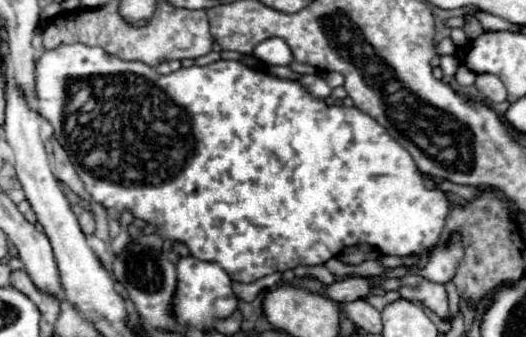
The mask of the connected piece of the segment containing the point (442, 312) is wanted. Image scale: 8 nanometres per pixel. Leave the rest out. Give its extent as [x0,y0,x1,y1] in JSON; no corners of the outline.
[398,273,448,319]

